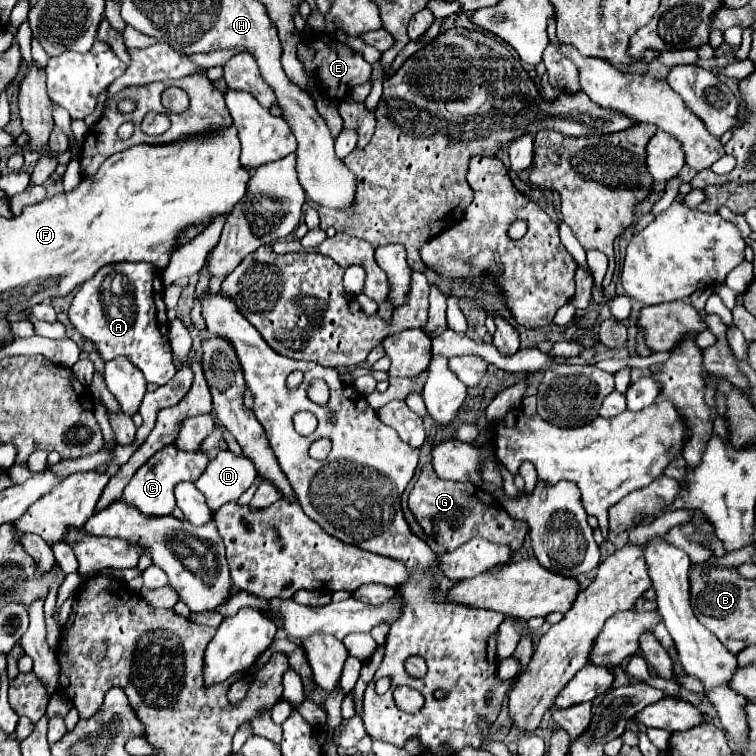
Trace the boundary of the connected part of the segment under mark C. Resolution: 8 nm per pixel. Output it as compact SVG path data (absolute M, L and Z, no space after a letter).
M168 444L162 450L158 450L144 466L138 468L138 472L132 476L130 484L124 488L122 498L130 504L134 504L138 510L142 510L146 516L164 516L172 514L176 508L174 502L174 488L180 482L196 482L202 472L206 470L210 458L202 450L180 450L176 444Z

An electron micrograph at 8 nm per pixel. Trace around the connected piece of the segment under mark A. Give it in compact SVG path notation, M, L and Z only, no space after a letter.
M148 262L110 264L98 270L98 274L76 292L68 318L82 336L96 344L104 362L116 356L128 356L142 370L146 382L162 386L176 372L170 354L168 318L162 292L162 276L156 270L154 286L154 266Z

